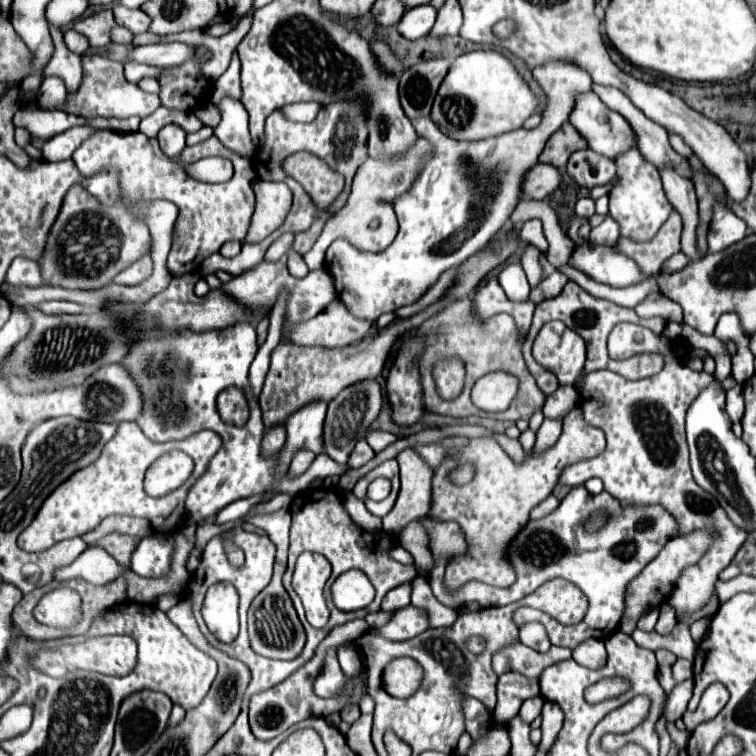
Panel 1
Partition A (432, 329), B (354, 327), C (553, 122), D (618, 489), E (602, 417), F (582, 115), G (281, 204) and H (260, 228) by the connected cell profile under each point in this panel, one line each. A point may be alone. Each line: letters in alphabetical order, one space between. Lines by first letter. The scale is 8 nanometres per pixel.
A
B
C
D E
F
G H

